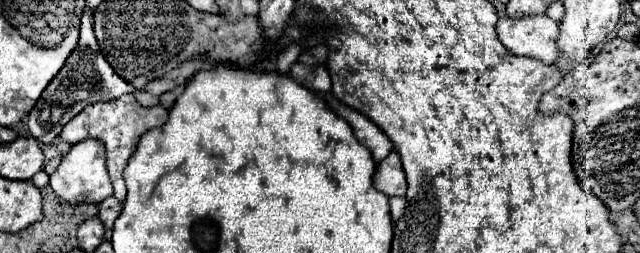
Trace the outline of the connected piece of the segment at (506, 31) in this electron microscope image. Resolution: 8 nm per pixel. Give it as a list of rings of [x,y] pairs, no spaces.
[[[509,16],[499,18],[497,34],[503,46],[517,56],[539,58],[547,64],[561,58],[557,48],[559,22],[545,16],[521,16],[511,20]]]

